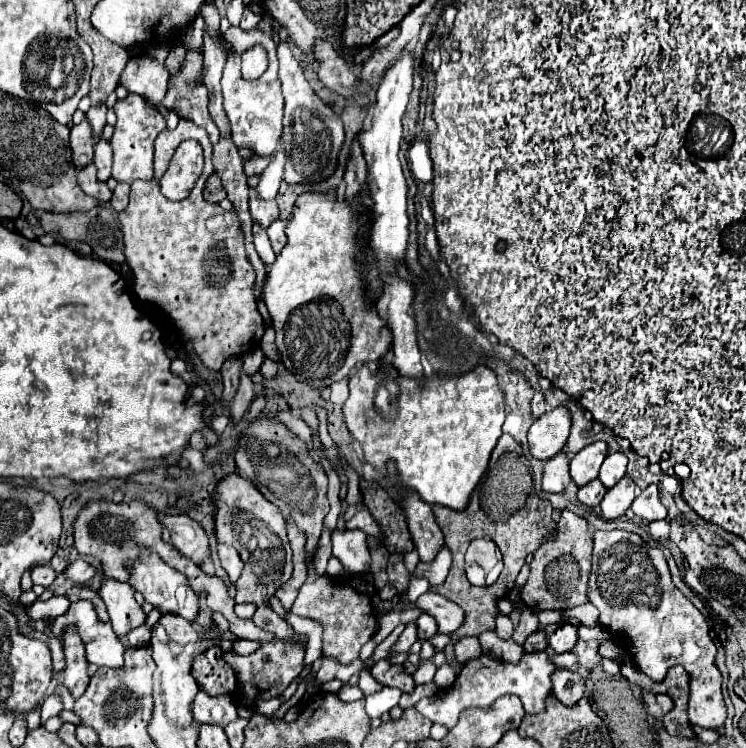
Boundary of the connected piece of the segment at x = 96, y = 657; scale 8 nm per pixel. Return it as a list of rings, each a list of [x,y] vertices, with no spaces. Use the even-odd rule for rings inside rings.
[[[79,600],[79,602],[73,602],[69,606],[69,610],[57,618],[51,618],[49,622],[47,620],[29,620],[29,626],[37,632],[43,632],[47,634],[47,626],[51,626],[51,636],[55,636],[59,642],[63,642],[63,630],[69,628],[69,626],[75,626],[77,632],[81,634],[81,640],[85,644],[85,658],[89,664],[97,664],[97,666],[111,666],[111,668],[121,668],[123,666],[123,652],[125,652],[125,646],[121,644],[121,640],[115,636],[113,628],[109,622],[101,622],[97,618],[97,612],[95,612],[95,606],[89,602],[89,600]]]

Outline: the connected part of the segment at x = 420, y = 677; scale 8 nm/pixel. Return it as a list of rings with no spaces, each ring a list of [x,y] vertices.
[[[423,660],[417,668],[417,672],[413,674],[414,681],[417,684],[427,684],[427,682],[433,682],[433,676],[437,672],[437,666],[433,664],[433,660]]]

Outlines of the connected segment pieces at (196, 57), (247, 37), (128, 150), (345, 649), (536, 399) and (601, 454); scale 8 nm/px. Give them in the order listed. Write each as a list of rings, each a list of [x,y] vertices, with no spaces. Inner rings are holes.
[[[187,50],[185,60],[181,62],[181,70],[169,78],[169,90],[161,106],[165,106],[165,110],[175,110],[181,118],[193,120],[197,126],[205,128],[211,144],[215,144],[219,140],[219,130],[207,110],[207,90],[199,80],[201,66],[203,52]]]
[[[231,26],[225,34],[225,40],[231,44],[231,54],[227,56],[227,64],[221,78],[223,88],[223,110],[231,122],[231,138],[237,146],[253,150],[257,156],[269,156],[275,150],[277,138],[283,130],[281,118],[283,118],[283,94],[281,94],[281,82],[277,78],[277,52],[275,52],[275,40],[265,34],[259,28],[241,30]],[[255,42],[261,42],[269,54],[269,68],[265,74],[257,80],[243,80],[241,78],[241,54],[253,46]]]
[[[129,94],[125,100],[117,100],[113,106],[117,114],[117,124],[115,124],[115,134],[111,138],[111,148],[113,148],[113,178],[117,182],[135,182],[135,180],[147,180],[153,178],[153,142],[157,134],[167,126],[163,114],[155,108],[151,108],[143,96],[139,94]],[[137,100],[137,108],[133,104]],[[127,126],[127,128],[123,128]]]
[[[313,562],[309,564],[309,578],[301,586],[291,612],[303,618],[311,618],[323,626],[323,654],[335,658],[341,664],[355,660],[361,646],[373,638],[379,626],[369,596],[355,592],[351,586],[339,586],[331,582],[329,576],[319,576]]]
[[[537,392],[537,394],[533,396],[533,400],[531,400],[531,410],[533,410],[533,416],[535,416],[535,418],[539,418],[539,416],[543,416],[543,414],[547,412],[547,404],[545,404],[545,398],[543,398],[541,392]]]
[[[593,442],[585,446],[585,450],[577,452],[571,458],[571,480],[577,486],[585,486],[587,482],[595,480],[599,476],[599,468],[607,456],[607,444],[605,442]]]

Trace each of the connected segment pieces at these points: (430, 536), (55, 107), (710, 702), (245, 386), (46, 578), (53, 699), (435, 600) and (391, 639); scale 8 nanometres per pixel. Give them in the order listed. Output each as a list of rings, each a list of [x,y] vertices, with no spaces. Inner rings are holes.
[[[409,494],[403,498],[403,508],[407,512],[407,524],[421,562],[433,562],[445,540],[441,528],[435,522],[431,506],[423,502],[417,494]]]
[[[85,66],[85,72],[83,72],[85,76],[79,80],[79,90],[71,96],[71,98],[65,98],[65,100],[61,100],[61,102],[41,102],[41,106],[59,122],[59,124],[69,124],[71,122],[71,118],[73,118],[73,112],[77,110],[77,104],[79,104],[79,100],[89,92],[89,66]]]
[[[597,530],[587,598],[599,610],[601,626],[609,630],[613,640],[621,642],[619,646],[651,680],[661,682],[671,666],[685,666],[691,678],[687,708],[691,724],[711,730],[723,726],[727,710],[721,694],[721,672],[715,666],[717,648],[709,636],[709,624],[673,584],[661,548],[647,544],[633,532]]]
[[[243,374],[239,390],[237,390],[237,394],[235,394],[235,398],[233,398],[231,406],[229,406],[229,416],[231,416],[233,424],[237,424],[243,418],[243,414],[247,412],[251,400],[253,400],[253,394],[255,394],[253,382],[251,382],[251,378],[247,374]]]
[[[45,564],[45,566],[37,566],[37,568],[33,570],[33,582],[35,582],[35,584],[41,584],[41,586],[45,586],[45,588],[55,580],[55,576],[57,576],[55,570],[53,570],[51,566],[47,566],[47,564]]]
[[[49,694],[45,698],[45,702],[41,704],[41,718],[43,718],[43,724],[49,716],[55,716],[63,710],[63,702],[61,702],[61,696],[59,694]]]
[[[425,592],[423,596],[419,596],[415,602],[415,608],[431,614],[437,620],[441,634],[455,632],[463,624],[463,618],[465,618],[463,610],[455,602],[443,598],[437,592]]]
[[[405,624],[398,625],[383,642],[377,645],[375,651],[373,652],[373,654],[370,657],[370,659],[374,663],[388,656],[391,646],[395,644],[395,642],[397,641],[398,637],[403,632],[405,627],[406,627]]]

